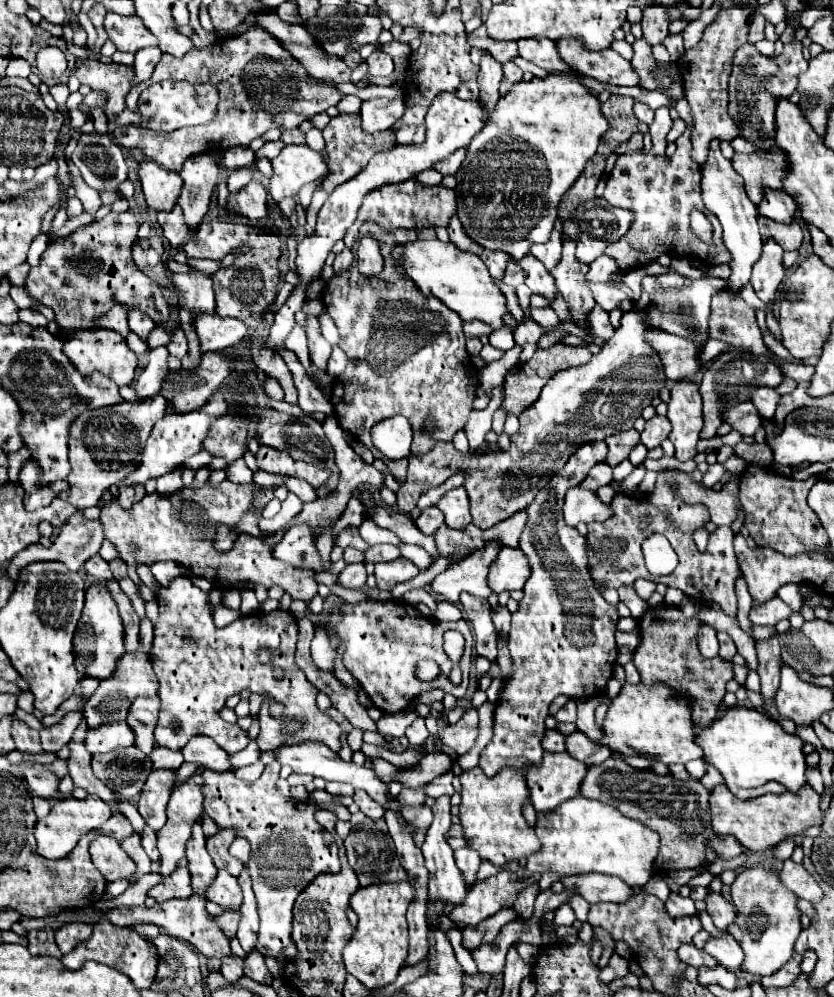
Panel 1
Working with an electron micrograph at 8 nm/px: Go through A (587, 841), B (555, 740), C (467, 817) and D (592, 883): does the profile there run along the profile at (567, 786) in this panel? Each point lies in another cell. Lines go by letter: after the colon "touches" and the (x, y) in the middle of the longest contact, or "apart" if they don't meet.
A: touches (559, 804)
B: touches (552, 752)
C: touches (527, 785)
D: apart

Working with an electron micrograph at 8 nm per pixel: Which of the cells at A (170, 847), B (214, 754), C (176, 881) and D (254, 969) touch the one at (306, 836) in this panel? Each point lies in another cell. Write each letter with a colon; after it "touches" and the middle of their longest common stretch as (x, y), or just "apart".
A: touches (202, 793)
B: touches (216, 771)
C: apart
D: touches (259, 952)

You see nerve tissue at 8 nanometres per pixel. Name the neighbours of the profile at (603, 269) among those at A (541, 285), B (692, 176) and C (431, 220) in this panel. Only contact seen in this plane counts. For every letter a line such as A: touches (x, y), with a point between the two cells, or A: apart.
A: apart
B: touches (614, 260)
C: apart

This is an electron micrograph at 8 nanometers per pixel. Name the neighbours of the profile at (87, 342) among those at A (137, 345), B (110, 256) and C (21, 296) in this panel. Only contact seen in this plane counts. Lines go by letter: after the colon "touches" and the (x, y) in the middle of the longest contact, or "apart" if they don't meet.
A: touches (129, 347)
B: touches (78, 331)
C: apart

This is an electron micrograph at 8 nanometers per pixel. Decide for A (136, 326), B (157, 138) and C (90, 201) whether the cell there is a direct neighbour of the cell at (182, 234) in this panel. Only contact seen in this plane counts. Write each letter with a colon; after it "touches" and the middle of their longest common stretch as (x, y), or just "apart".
A: apart
B: apart
C: apart

